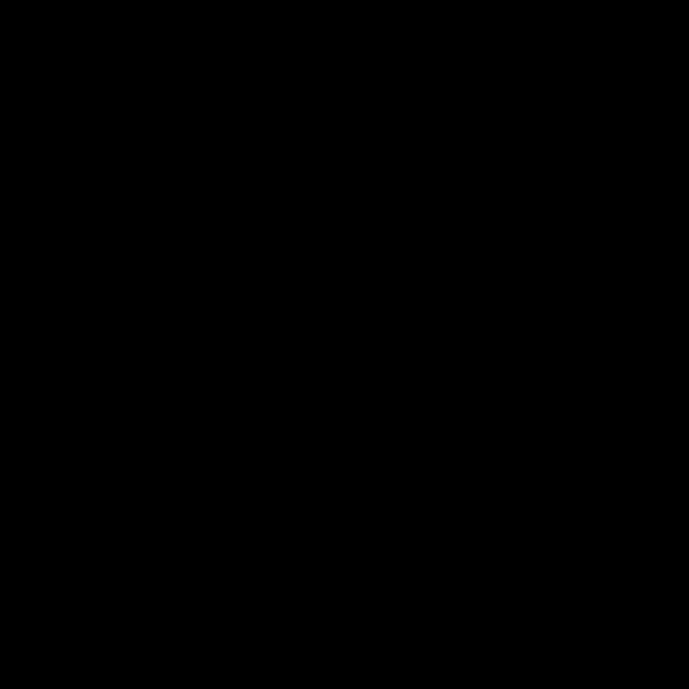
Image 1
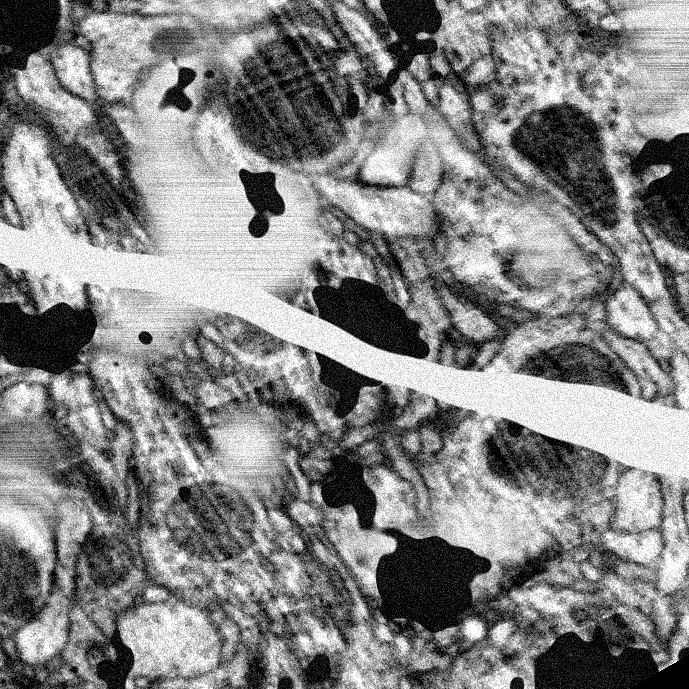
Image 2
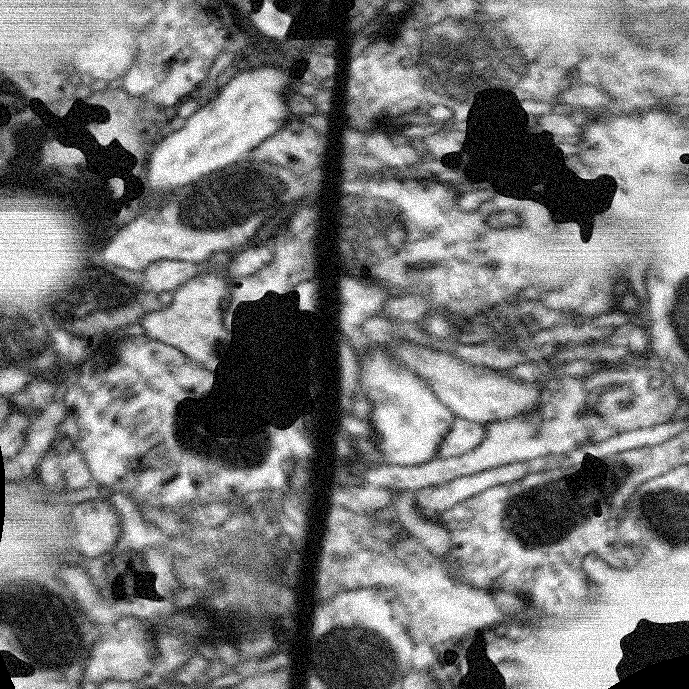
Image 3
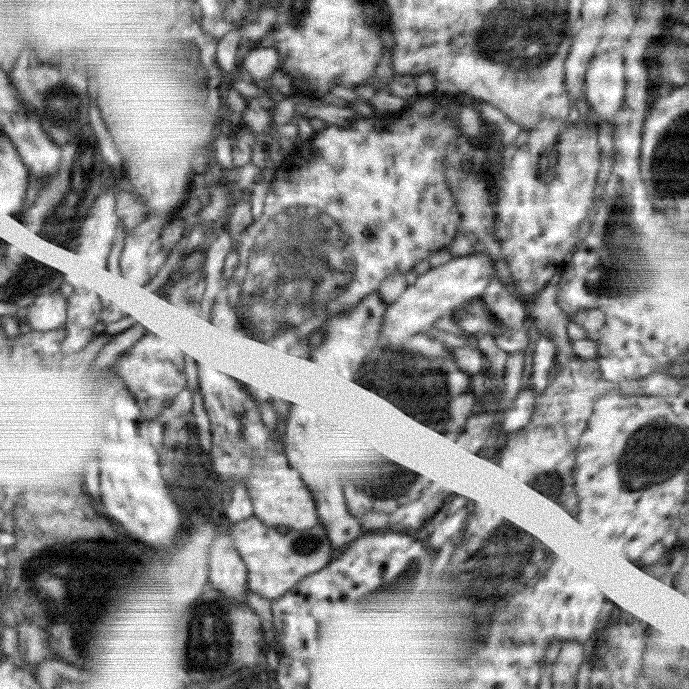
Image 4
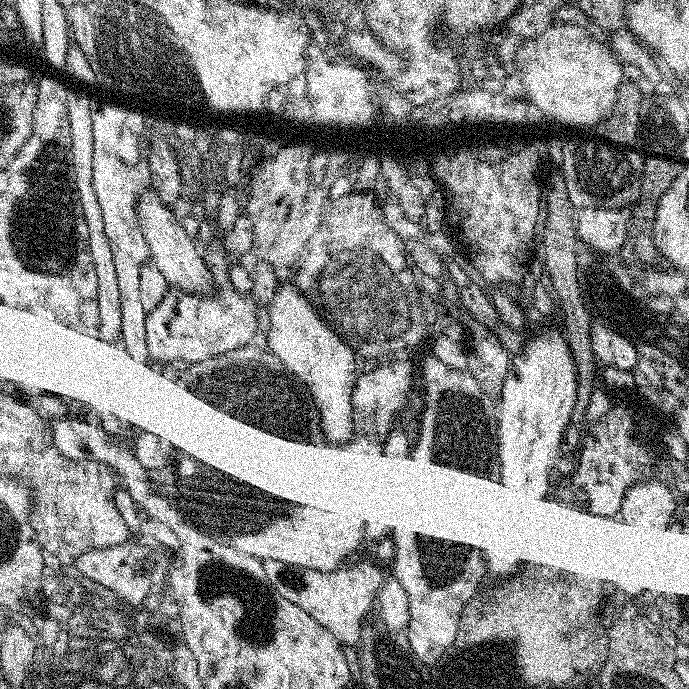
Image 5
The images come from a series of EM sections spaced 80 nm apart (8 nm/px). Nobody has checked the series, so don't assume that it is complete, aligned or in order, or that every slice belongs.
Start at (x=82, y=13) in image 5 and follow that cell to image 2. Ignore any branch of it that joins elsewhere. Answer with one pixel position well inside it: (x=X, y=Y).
(x=645, y=368)

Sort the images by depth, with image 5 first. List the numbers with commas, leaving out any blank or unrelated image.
5, 3, 2, 4

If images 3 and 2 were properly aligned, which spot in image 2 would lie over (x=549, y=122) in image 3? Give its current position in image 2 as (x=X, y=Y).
(x=295, y=514)

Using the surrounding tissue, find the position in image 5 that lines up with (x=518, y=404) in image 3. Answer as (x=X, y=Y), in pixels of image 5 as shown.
(x=157, y=231)

